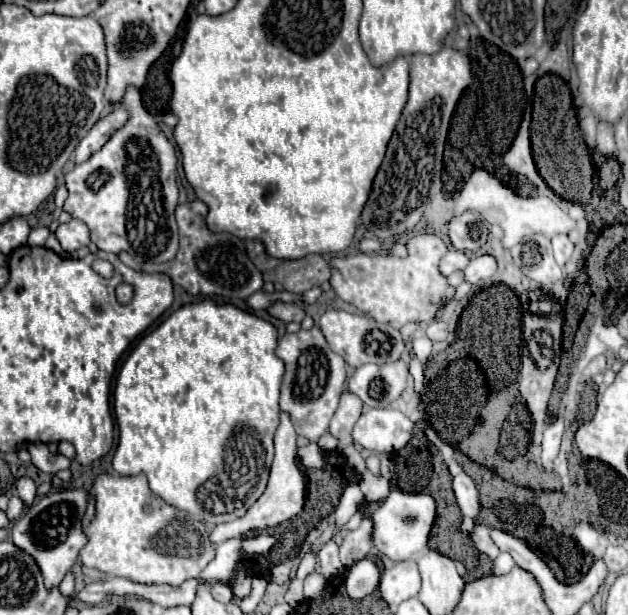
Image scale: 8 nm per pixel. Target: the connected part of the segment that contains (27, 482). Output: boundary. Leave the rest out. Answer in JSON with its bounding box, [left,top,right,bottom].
[18,477,36,507]

